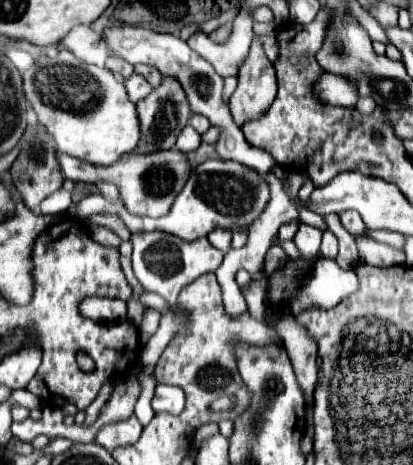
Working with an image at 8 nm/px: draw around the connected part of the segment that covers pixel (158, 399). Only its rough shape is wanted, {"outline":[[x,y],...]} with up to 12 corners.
{"outline":[[157,385],[151,399],[155,413],[179,415],[185,393],[173,385]]}

